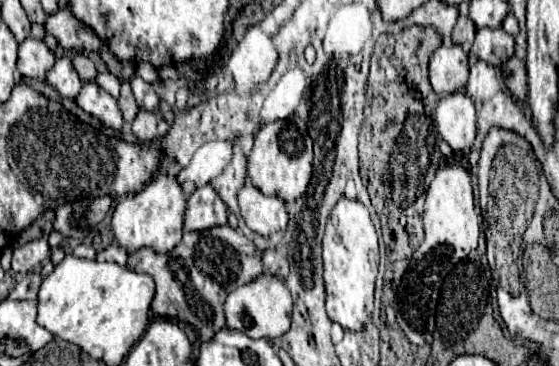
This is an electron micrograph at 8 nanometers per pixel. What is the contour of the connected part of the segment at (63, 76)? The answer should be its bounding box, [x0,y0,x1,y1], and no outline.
[46,55,82,99]

